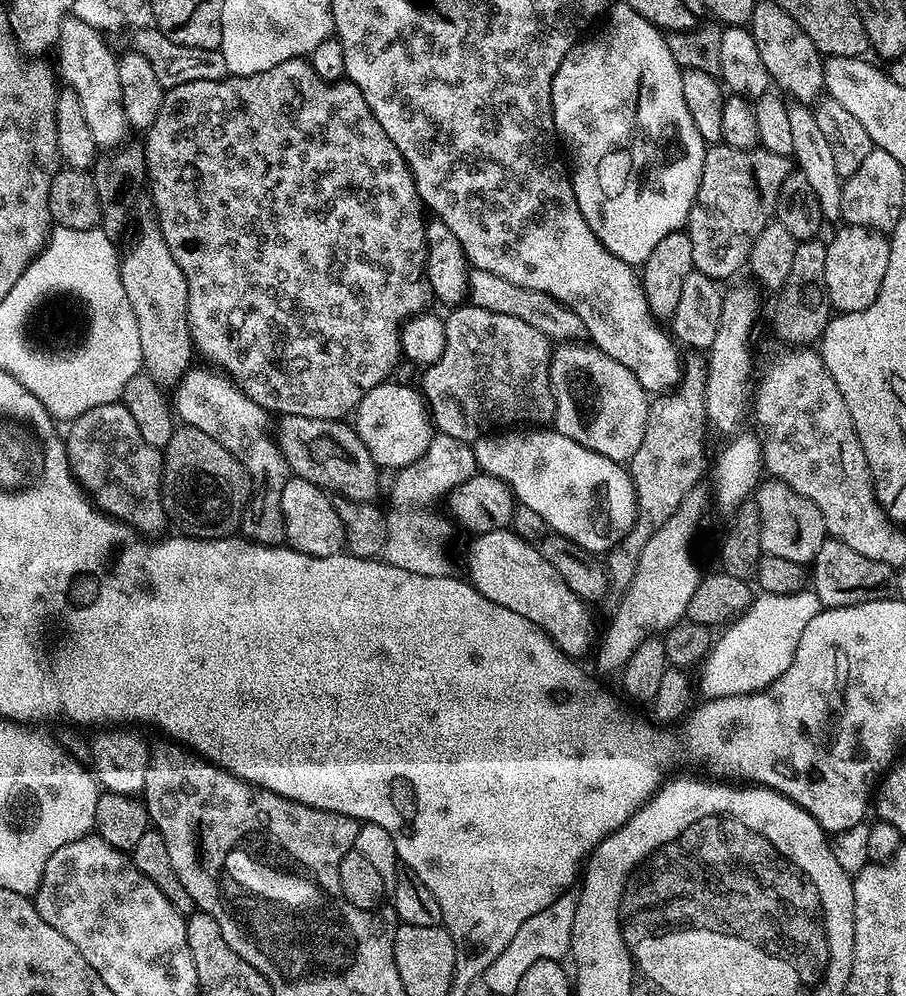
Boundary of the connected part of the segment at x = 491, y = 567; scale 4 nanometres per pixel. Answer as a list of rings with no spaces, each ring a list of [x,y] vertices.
[[[511,530],[502,532],[482,532],[475,537],[476,540],[468,548],[468,573],[467,579],[476,587],[478,594],[482,594],[486,598],[490,598],[490,602],[498,602],[498,606],[506,606],[506,610],[514,610],[514,614],[522,614],[522,618],[530,618],[530,622],[534,622],[534,626],[542,629],[550,639],[559,646],[559,648],[573,658],[581,658],[593,651],[594,640],[592,644],[592,616],[588,613],[589,605],[578,598],[578,594],[574,594],[574,590],[570,590],[570,586],[566,586],[566,582],[562,582],[562,578],[558,574],[558,570],[554,570],[554,566],[550,566],[550,562],[546,562],[544,555],[540,553],[539,547],[535,543],[518,538],[516,533]]]

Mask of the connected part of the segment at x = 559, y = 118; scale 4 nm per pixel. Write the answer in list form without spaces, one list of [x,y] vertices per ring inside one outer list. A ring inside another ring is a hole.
[[[627,2],[613,3],[604,22],[600,32],[594,33],[589,40],[581,39],[566,54],[566,58],[562,58],[562,66],[558,66],[558,74],[554,74],[552,83],[552,113],[557,137],[570,157],[570,175],[574,194],[578,198],[578,210],[582,210],[582,218],[586,218],[590,230],[594,230],[594,234],[602,242],[602,246],[610,250],[610,254],[622,258],[627,264],[640,266],[646,258],[650,258],[650,250],[654,250],[654,246],[658,246],[658,242],[662,242],[666,234],[679,232],[687,225],[688,215],[698,194],[698,182],[702,178],[706,145],[702,134],[698,134],[698,129],[694,127],[694,118],[690,118],[690,110],[686,110],[686,98],[682,98],[682,70],[674,62],[674,54],[670,54],[665,33],[646,18],[642,18],[642,14],[638,14],[638,10],[631,8]]]

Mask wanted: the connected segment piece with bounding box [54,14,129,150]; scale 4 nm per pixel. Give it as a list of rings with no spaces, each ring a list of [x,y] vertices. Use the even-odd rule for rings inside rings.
[[[68,14],[61,23],[61,32],[54,45],[54,53],[60,59],[60,72],[64,75],[63,83],[78,94],[78,102],[82,102],[82,111],[86,118],[86,123],[90,126],[90,135],[94,138],[97,149],[111,150],[125,139],[124,132],[129,131],[128,119],[122,110],[122,86],[118,82],[118,66],[116,65],[118,56],[114,51],[108,49],[105,37],[99,31],[91,28],[74,16]]]

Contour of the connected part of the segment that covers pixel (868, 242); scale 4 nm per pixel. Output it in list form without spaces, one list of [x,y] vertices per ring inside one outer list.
[[[849,224],[840,226],[833,240],[827,241],[826,278],[824,290],[828,294],[828,303],[837,313],[866,310],[886,278],[886,266],[890,266],[890,246],[888,236],[874,228]]]

